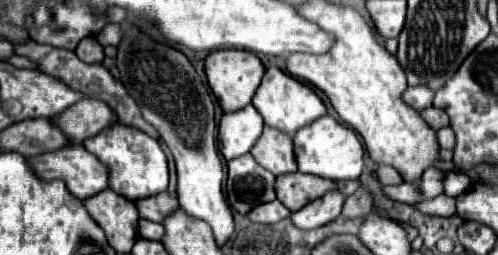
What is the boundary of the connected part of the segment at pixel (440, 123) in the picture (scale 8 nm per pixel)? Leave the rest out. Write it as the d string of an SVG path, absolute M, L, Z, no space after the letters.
M426 108L426 110L422 110L420 114L422 114L422 118L430 124L430 128L434 128L434 130L446 128L446 126L450 124L448 114L446 114L444 110L440 110L440 108Z

